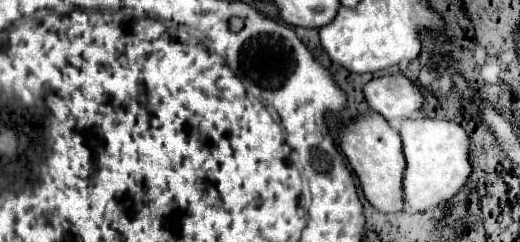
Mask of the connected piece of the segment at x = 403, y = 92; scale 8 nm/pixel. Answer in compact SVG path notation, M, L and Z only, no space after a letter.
M402 74L374 78L364 84L364 100L370 110L382 114L386 120L412 118L420 110L424 96Z

